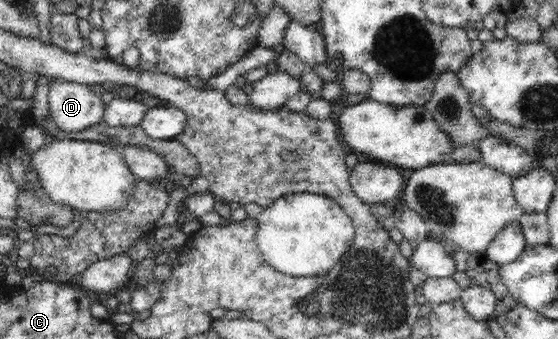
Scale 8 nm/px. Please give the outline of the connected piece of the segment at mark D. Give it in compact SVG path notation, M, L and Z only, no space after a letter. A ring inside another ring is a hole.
M54 79L49 82L48 104L52 122L66 134L101 123L107 106L90 86Z

